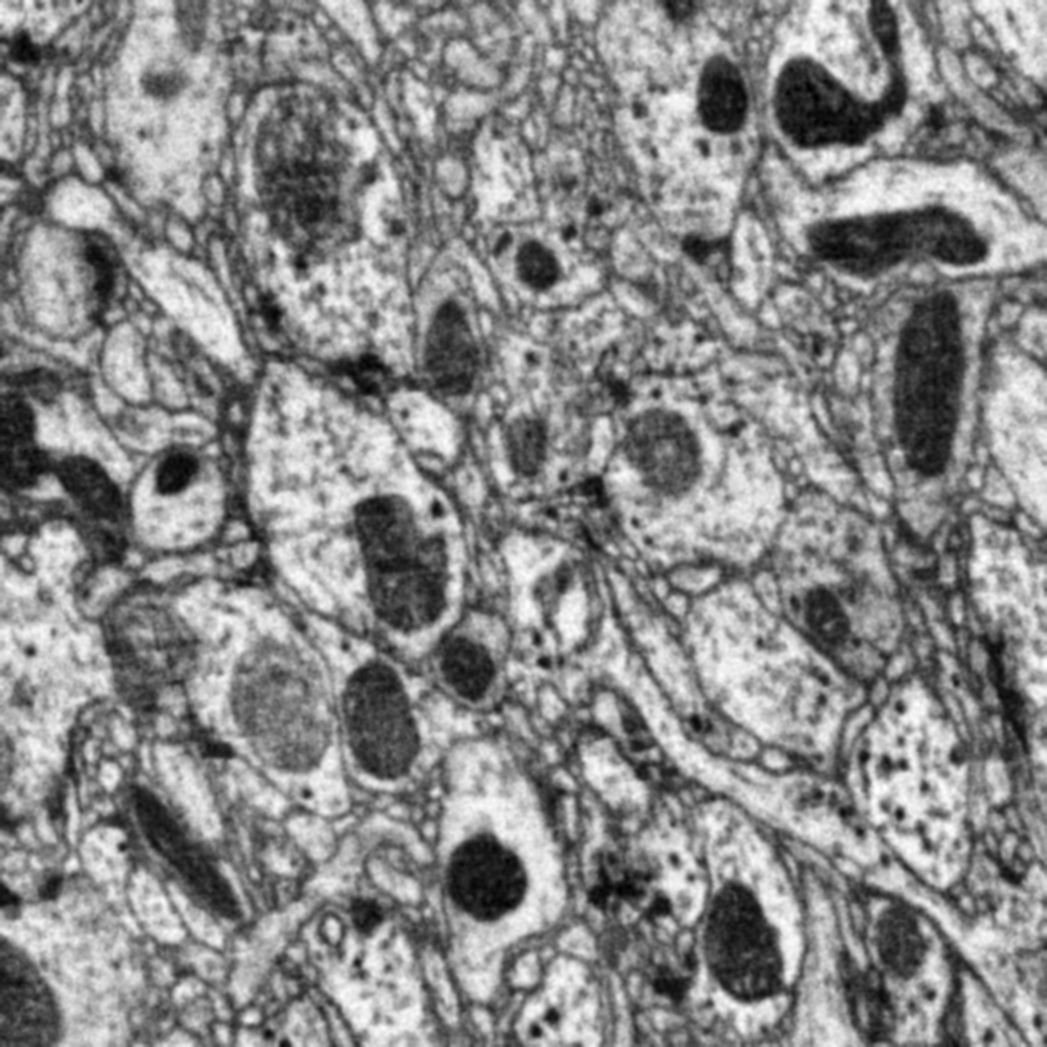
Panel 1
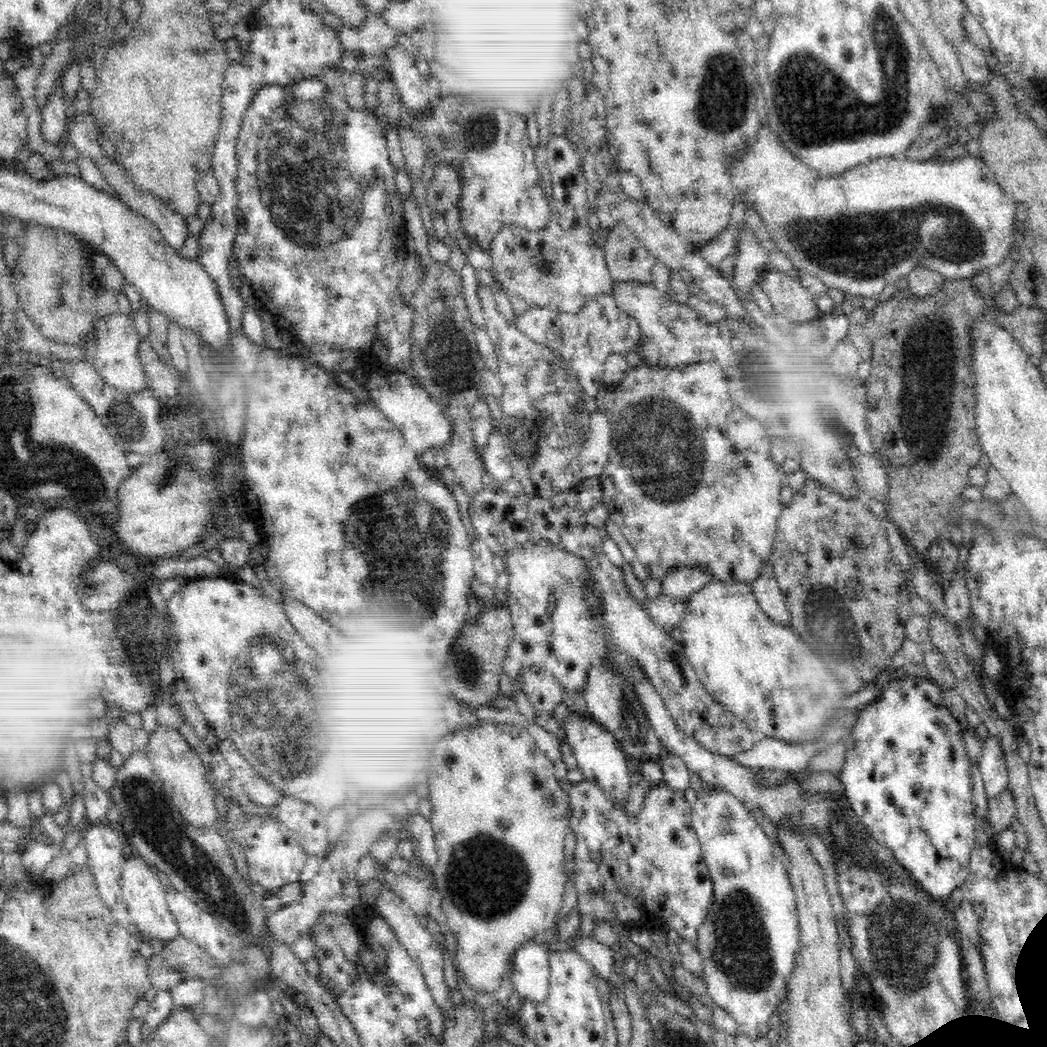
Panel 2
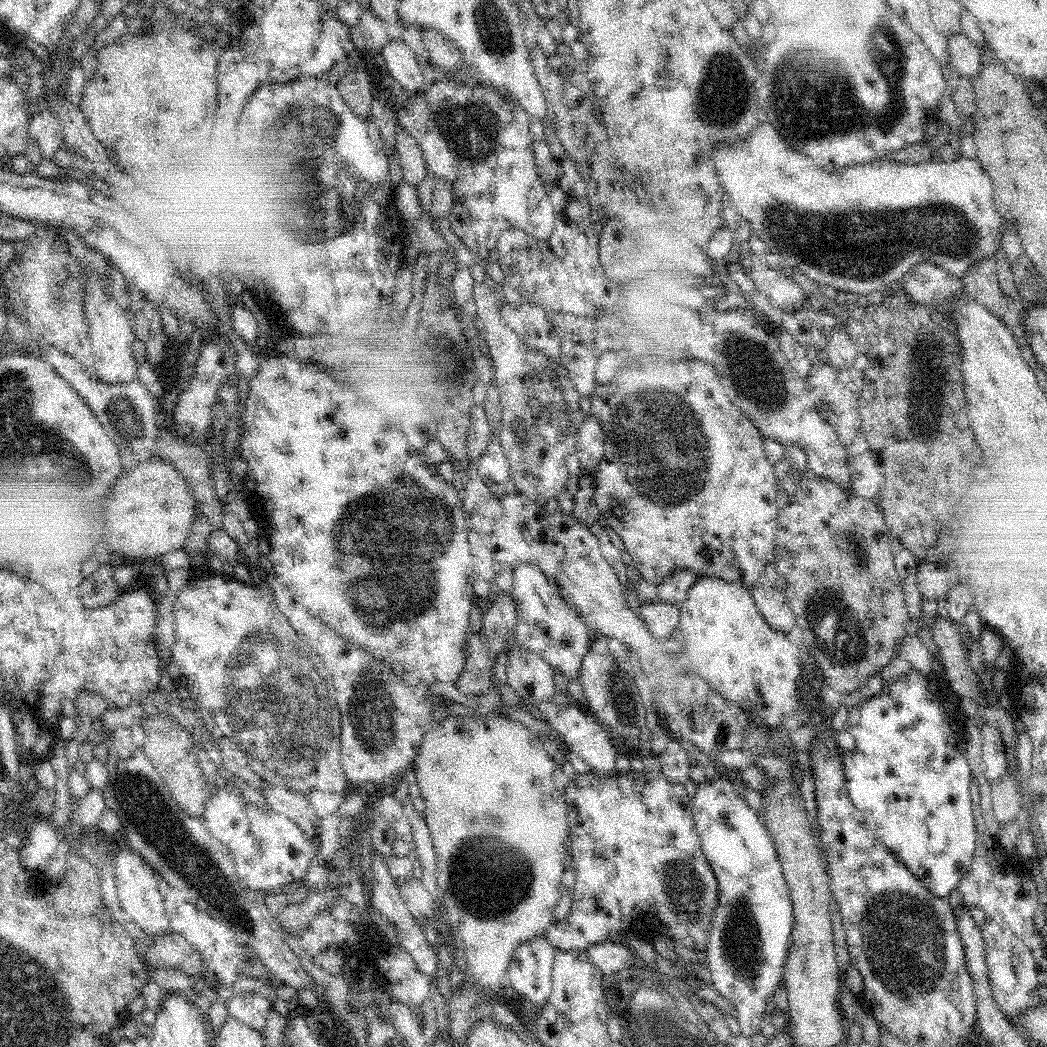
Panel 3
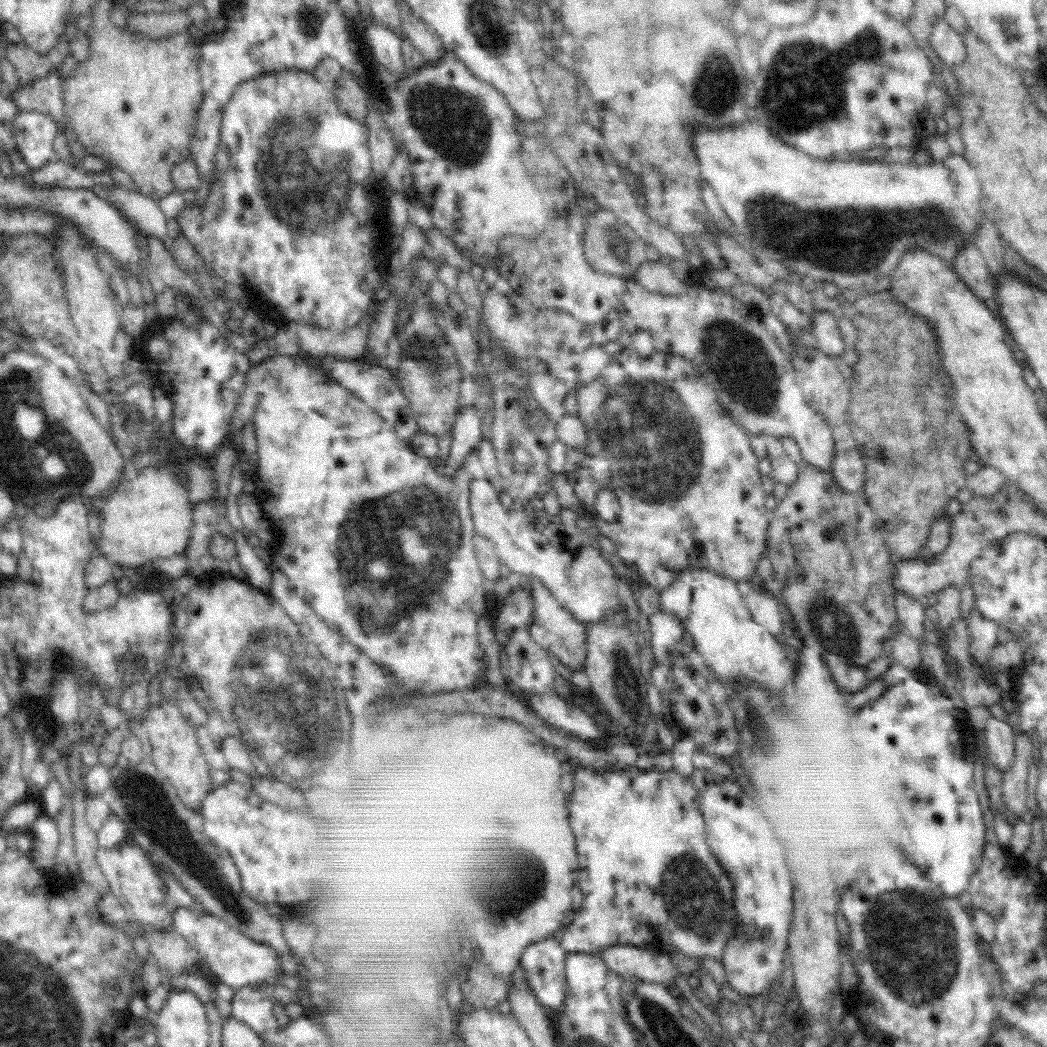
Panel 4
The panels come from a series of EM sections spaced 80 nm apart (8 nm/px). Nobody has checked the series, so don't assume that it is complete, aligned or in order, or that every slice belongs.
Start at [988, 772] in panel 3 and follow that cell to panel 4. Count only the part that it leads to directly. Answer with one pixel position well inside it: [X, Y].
[1001, 752]

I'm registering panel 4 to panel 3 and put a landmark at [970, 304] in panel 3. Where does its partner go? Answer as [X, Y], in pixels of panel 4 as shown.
[961, 300]

